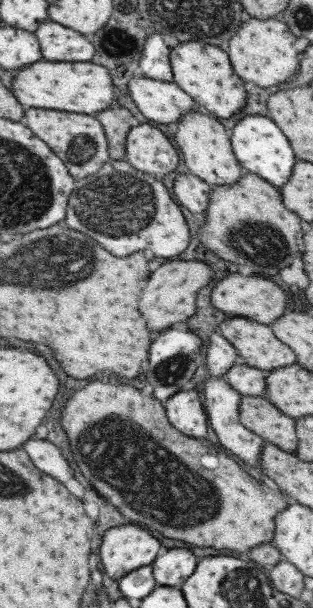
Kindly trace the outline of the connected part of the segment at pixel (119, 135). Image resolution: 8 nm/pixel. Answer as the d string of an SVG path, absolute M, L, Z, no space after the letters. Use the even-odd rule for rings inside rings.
M110 105L102 113L94 113L93 116L100 122L104 129L107 141L107 152L110 160L125 159L125 141L128 130L132 127L134 119L128 113L128 109Z

